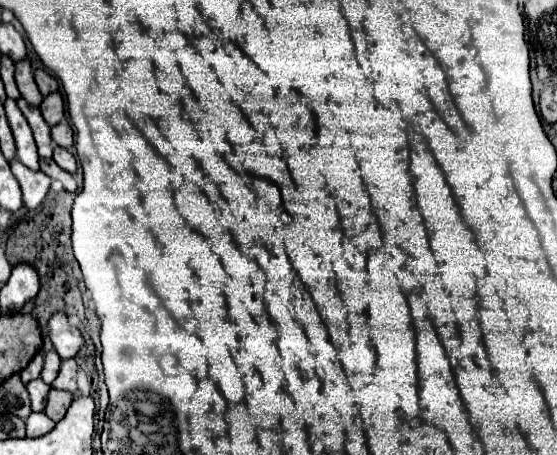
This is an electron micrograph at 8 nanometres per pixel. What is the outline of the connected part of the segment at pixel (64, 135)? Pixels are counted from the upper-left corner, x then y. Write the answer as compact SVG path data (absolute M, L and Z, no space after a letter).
M61 120L57 126L53 126L51 128L51 136L63 148L71 148L73 146L73 132L71 132L71 126L69 126L67 120Z

